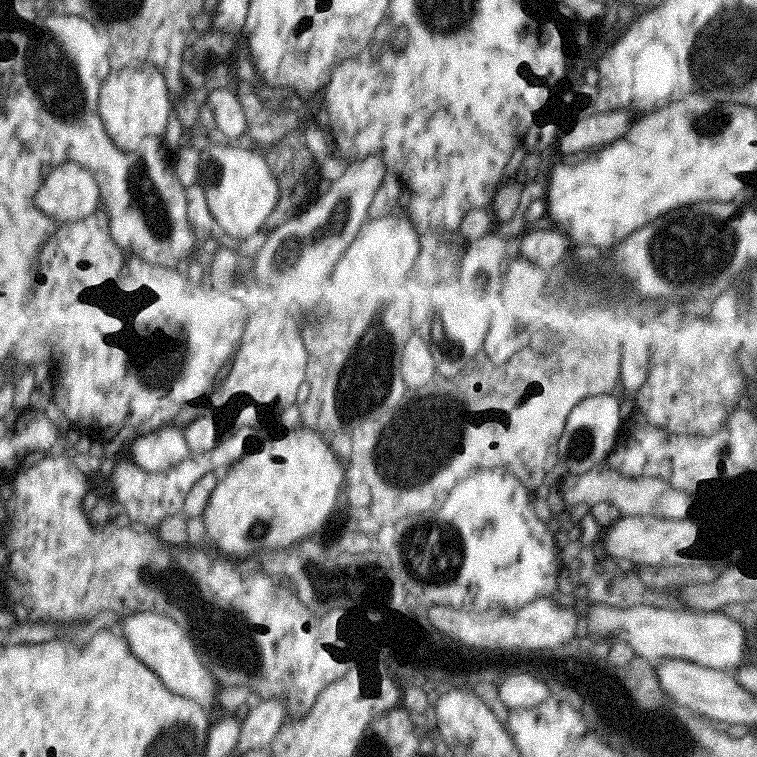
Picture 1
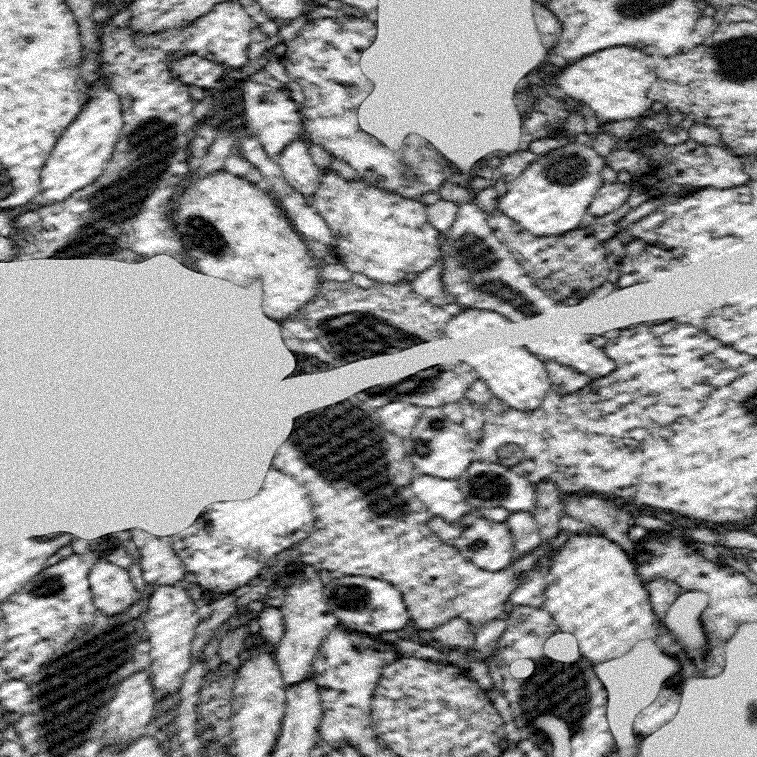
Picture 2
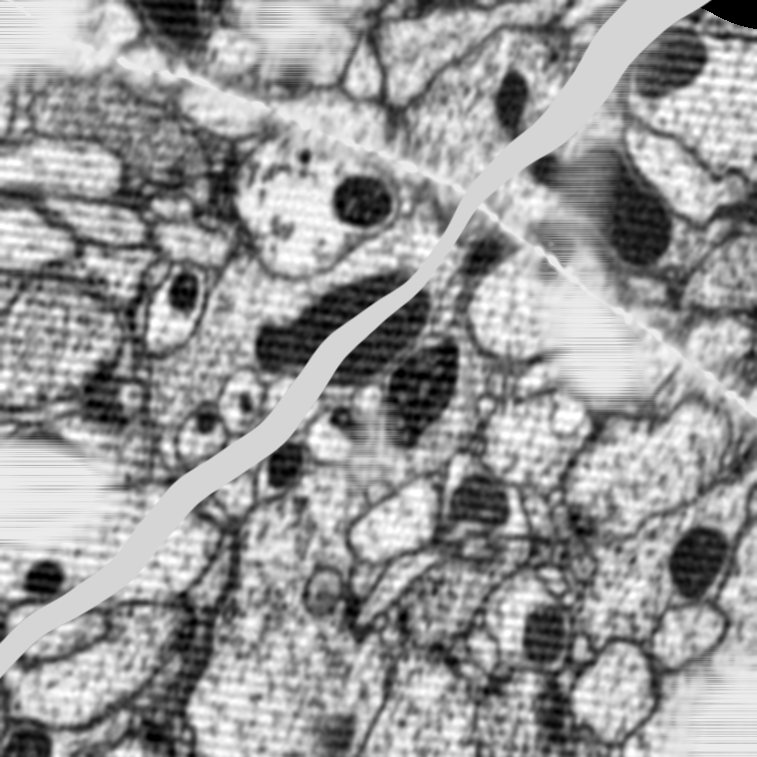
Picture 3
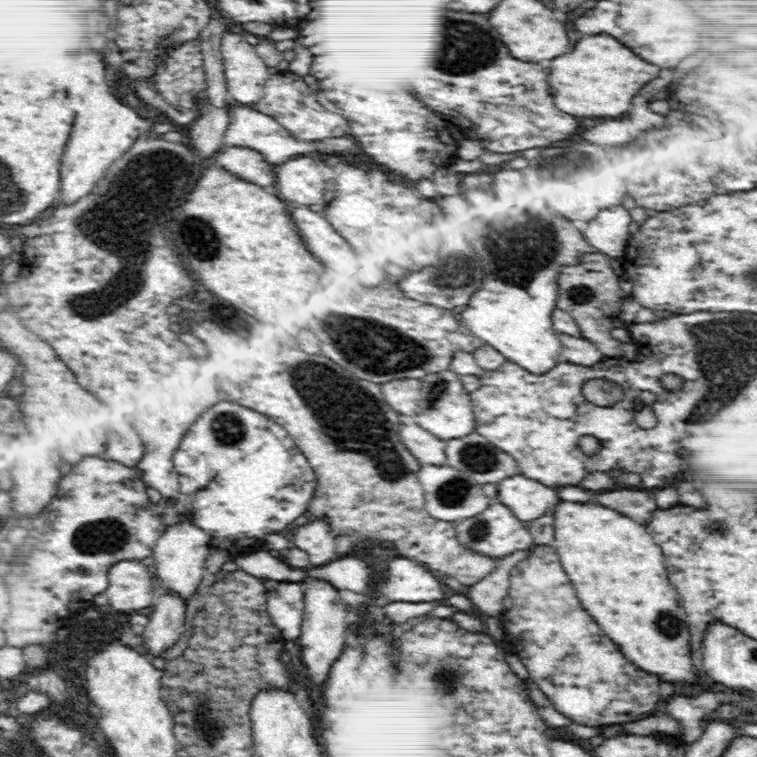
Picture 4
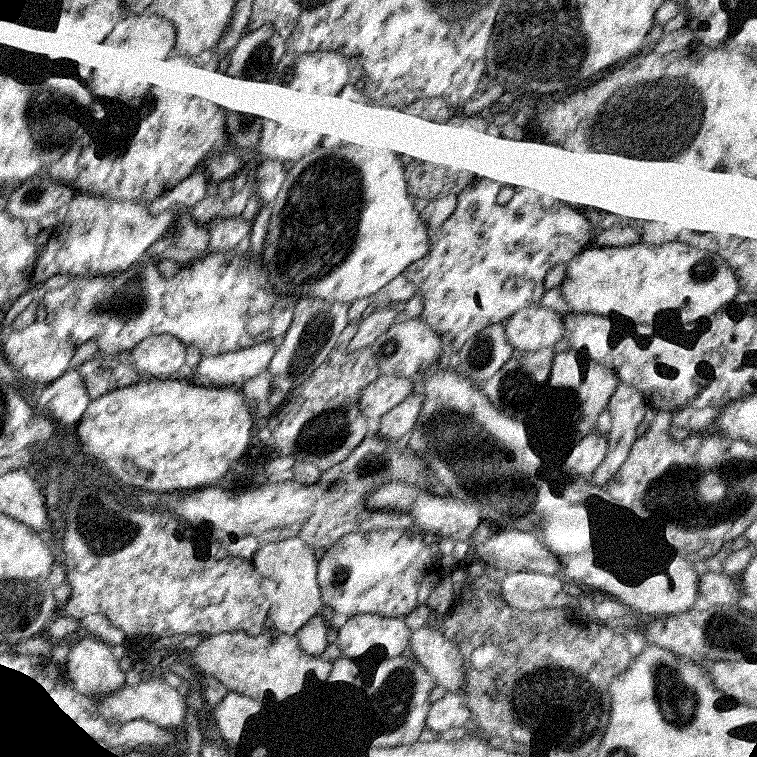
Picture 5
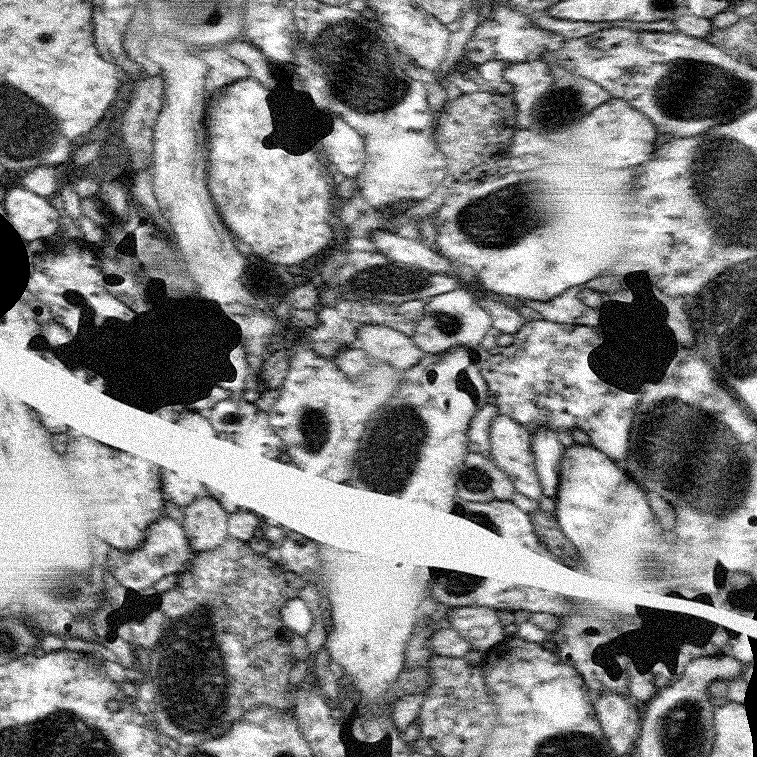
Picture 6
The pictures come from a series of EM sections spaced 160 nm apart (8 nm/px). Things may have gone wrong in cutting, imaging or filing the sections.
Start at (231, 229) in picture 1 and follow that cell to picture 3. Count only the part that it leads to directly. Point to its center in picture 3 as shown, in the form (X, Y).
(532, 630)

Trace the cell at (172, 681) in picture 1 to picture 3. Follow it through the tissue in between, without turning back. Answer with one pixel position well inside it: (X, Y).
(688, 191)

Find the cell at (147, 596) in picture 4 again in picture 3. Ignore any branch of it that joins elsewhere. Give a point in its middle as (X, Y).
(228, 52)

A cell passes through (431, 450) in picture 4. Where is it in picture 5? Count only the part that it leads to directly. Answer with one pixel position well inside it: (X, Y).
(398, 422)

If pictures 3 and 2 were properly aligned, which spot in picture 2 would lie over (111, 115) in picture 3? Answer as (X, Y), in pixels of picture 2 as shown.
(203, 713)

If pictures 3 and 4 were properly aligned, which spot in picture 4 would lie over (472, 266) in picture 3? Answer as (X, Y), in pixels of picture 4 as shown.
(233, 337)

